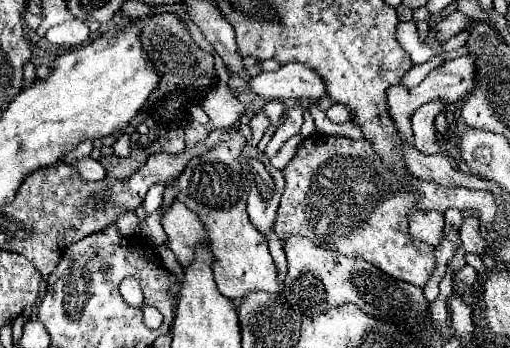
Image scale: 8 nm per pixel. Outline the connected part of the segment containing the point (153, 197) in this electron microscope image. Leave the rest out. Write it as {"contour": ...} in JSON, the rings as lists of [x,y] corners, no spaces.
{"contour":[[[157,183],[157,185],[153,185],[153,187],[149,189],[147,199],[145,199],[145,203],[143,203],[143,207],[145,207],[147,215],[149,215],[149,213],[155,213],[155,211],[161,207],[163,191],[165,191],[165,183]]]}

